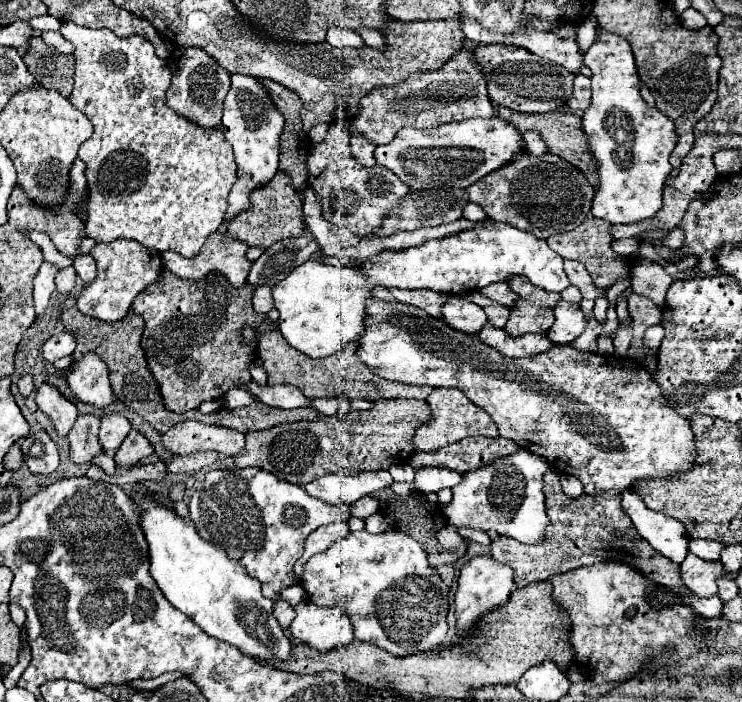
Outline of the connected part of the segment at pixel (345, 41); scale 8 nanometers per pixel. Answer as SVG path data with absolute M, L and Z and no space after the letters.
M343 28L329 30L326 34L326 41L337 48L363 48L365 46L363 38L357 32L343 30Z

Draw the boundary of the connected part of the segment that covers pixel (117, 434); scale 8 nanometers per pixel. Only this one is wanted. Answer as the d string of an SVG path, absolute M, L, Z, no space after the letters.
M109 414L101 418L101 428L99 428L99 444L105 452L109 450L119 450L123 444L125 436L129 434L131 424L121 416L121 414Z

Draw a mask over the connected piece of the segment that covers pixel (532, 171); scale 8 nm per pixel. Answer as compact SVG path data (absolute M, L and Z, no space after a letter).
M519 152L509 164L489 172L485 180L471 184L467 192L469 200L479 204L491 220L513 224L515 228L521 228L523 232L545 240L553 234L577 228L591 210L595 190L583 172L563 158L555 154L543 154L537 158L529 152Z

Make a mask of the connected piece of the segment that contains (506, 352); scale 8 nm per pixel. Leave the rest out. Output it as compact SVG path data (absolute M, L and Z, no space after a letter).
M489 322L479 330L477 340L485 342L487 346L499 350L503 356L509 356L509 358L537 356L541 352L547 352L553 344L545 334L525 334L525 336L513 338L513 336L505 334L505 330L499 330L499 328L491 326Z

